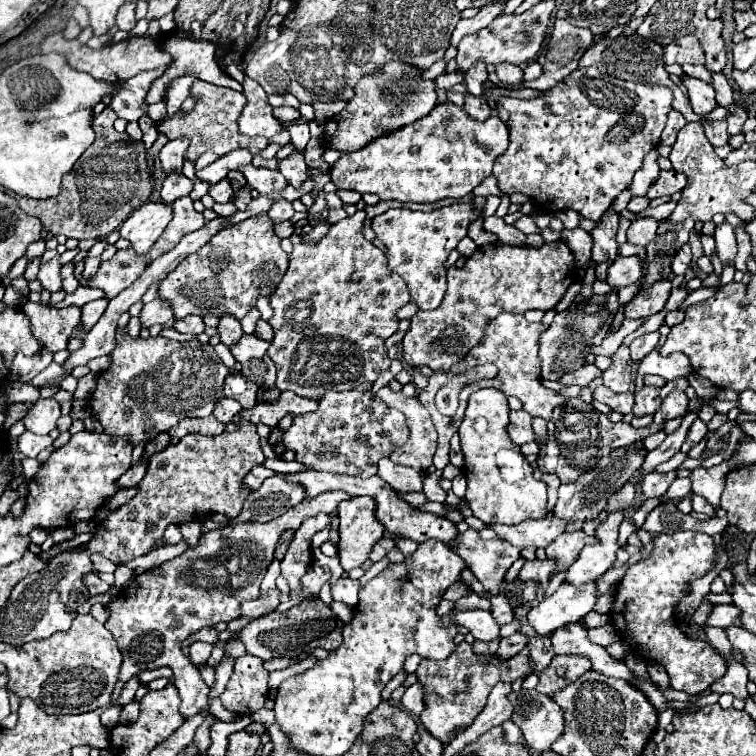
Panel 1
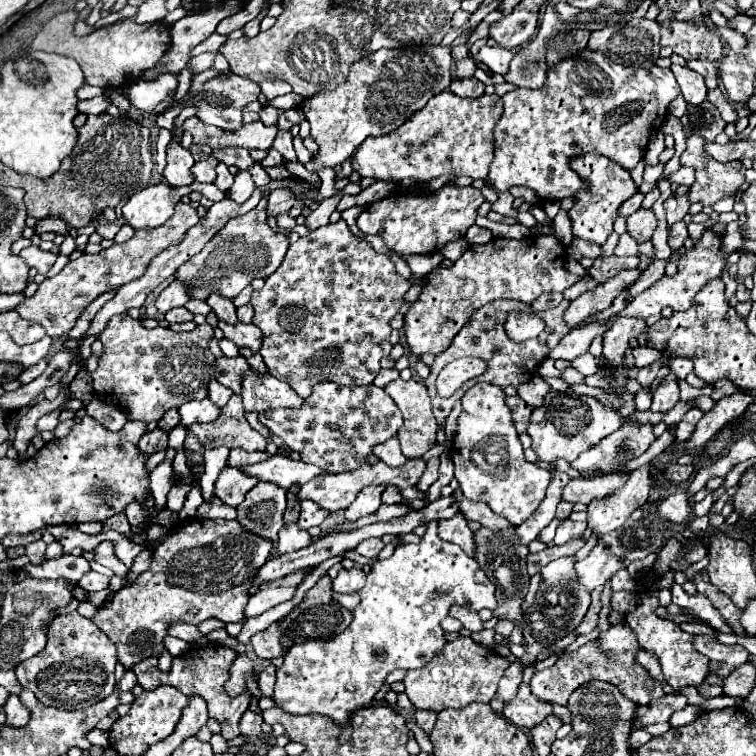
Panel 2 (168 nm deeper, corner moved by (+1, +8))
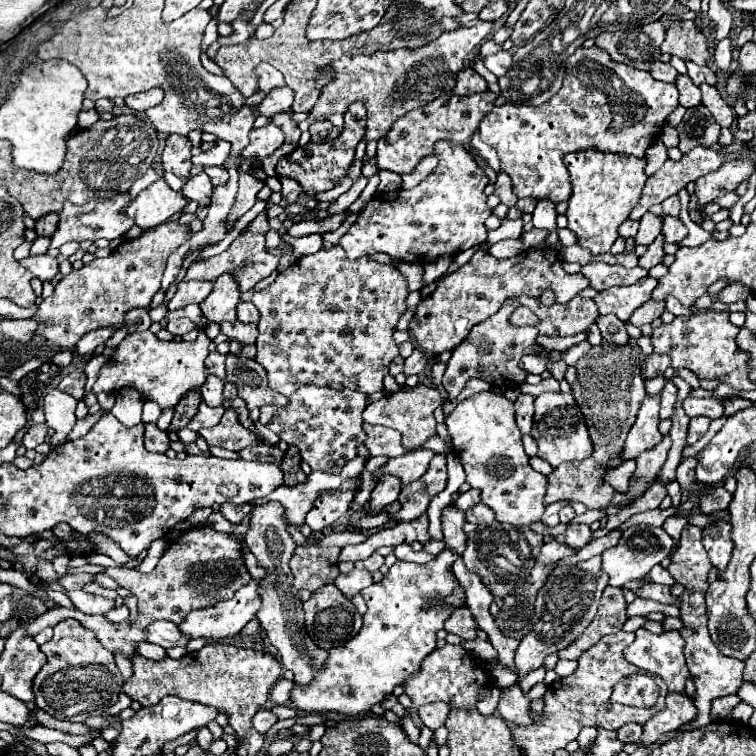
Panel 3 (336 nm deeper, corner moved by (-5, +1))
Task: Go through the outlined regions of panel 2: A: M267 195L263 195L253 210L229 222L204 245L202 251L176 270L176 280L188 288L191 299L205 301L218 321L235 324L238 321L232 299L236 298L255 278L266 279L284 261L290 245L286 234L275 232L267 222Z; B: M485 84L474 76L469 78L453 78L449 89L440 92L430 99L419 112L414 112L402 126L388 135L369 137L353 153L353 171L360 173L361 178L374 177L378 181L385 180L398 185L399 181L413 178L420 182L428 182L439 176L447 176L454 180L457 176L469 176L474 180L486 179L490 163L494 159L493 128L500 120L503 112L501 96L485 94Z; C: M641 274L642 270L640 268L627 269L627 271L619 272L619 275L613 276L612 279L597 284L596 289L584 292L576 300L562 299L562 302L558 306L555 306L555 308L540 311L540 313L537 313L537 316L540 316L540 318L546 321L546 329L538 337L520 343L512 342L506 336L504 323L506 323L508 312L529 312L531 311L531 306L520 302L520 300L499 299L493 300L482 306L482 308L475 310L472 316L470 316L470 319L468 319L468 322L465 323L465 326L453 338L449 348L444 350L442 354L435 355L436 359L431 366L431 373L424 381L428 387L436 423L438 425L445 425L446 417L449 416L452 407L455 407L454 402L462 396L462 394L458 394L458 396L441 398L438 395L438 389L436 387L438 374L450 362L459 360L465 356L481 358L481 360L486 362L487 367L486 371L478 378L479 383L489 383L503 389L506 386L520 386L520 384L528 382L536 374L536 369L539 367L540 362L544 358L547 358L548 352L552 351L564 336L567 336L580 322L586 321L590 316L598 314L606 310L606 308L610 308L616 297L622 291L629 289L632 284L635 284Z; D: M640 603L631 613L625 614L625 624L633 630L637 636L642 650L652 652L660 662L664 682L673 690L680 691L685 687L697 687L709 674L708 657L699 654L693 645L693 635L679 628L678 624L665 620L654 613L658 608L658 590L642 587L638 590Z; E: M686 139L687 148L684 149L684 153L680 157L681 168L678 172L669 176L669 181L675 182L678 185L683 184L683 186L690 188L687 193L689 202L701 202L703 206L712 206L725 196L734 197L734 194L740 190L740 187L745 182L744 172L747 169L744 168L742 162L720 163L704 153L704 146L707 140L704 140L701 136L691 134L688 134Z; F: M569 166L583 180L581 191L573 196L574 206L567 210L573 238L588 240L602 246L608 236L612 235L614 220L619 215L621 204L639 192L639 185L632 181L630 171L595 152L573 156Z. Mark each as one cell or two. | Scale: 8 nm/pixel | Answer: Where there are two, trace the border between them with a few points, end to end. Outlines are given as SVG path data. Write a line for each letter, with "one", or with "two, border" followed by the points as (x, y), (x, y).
A: two, border (231, 299), (218, 291), (214, 291), (204, 300)
B: two, border (448, 89), (464, 98), (474, 98), (484, 94)
C: two, border (571, 301), (565, 309), (563, 319), (572, 328)
D: one
E: two, border (681, 166), (689, 166), (694, 171), (694, 183), (689, 187)
F: one

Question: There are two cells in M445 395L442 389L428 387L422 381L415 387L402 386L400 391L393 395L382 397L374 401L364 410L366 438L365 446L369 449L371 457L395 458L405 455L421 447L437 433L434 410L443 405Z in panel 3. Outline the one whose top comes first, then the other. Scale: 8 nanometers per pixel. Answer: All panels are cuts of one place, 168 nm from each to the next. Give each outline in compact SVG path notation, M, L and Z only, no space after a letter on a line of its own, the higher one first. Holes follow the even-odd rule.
M422 381L415 387L402 386L400 391L393 395L382 397L378 401L374 401L369 407L364 410L364 422L368 424L377 424L391 429L395 429L402 435L402 446L407 449L407 452L412 452L421 447L437 433L437 426L434 417L434 410L440 405L443 405L445 395L442 389L428 387Z
M365 423L365 431L368 436L365 446L369 449L372 455L371 457L378 457L381 455L382 457L395 458L407 453L407 449L402 446L402 435L395 429L382 425Z

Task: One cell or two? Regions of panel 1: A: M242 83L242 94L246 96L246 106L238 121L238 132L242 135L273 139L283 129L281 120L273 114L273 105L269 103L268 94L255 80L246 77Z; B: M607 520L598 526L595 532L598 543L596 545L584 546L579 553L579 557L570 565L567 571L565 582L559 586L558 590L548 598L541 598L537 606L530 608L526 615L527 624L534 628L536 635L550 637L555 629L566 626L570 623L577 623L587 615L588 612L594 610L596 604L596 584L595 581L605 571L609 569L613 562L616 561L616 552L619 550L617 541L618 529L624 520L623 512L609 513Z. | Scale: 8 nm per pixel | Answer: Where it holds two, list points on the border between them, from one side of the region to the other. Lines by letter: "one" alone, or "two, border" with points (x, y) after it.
A: one
B: two, border (594, 581), (590, 580), (579, 586), (564, 583)

